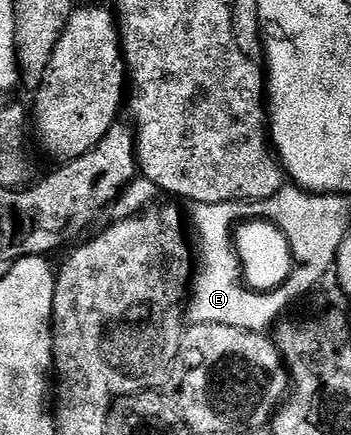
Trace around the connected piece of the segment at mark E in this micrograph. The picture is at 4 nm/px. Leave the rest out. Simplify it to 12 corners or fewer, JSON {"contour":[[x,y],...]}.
{"contour":[[191,204],[190,323],[266,333],[296,300],[252,291],[235,204]]}

